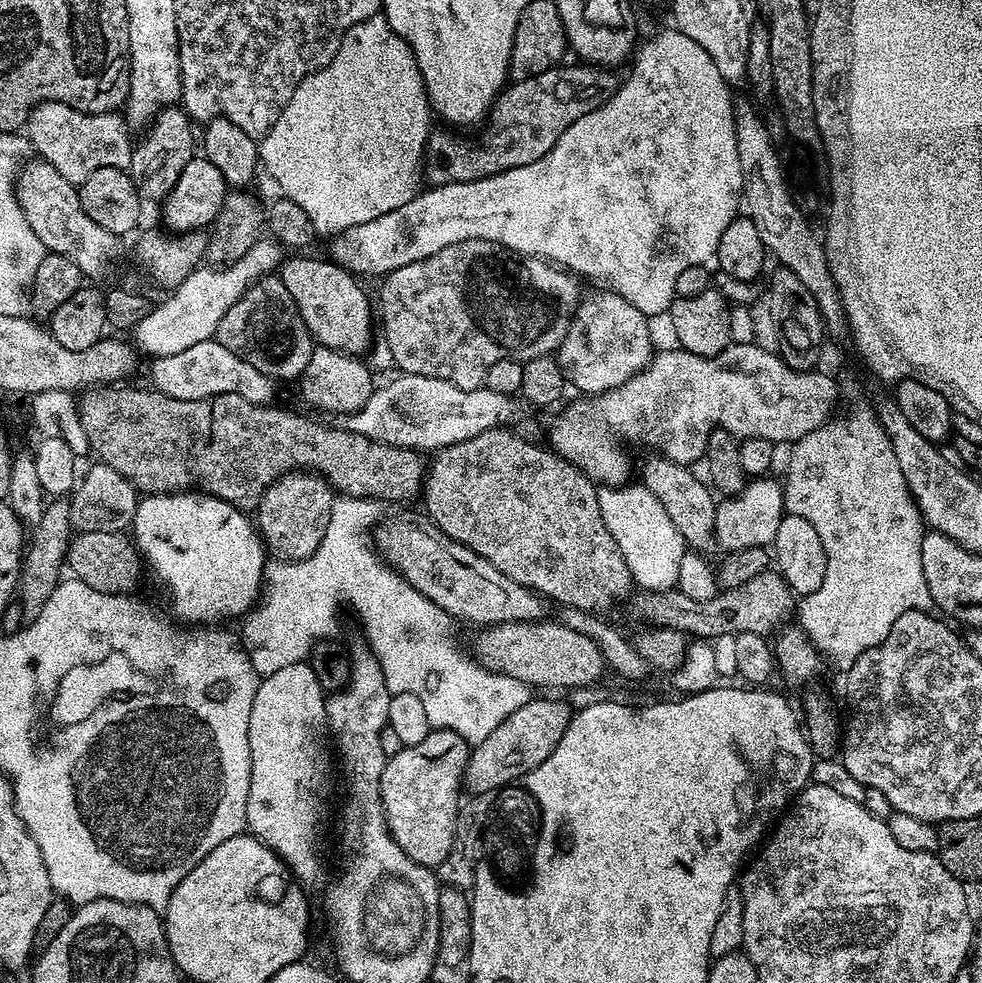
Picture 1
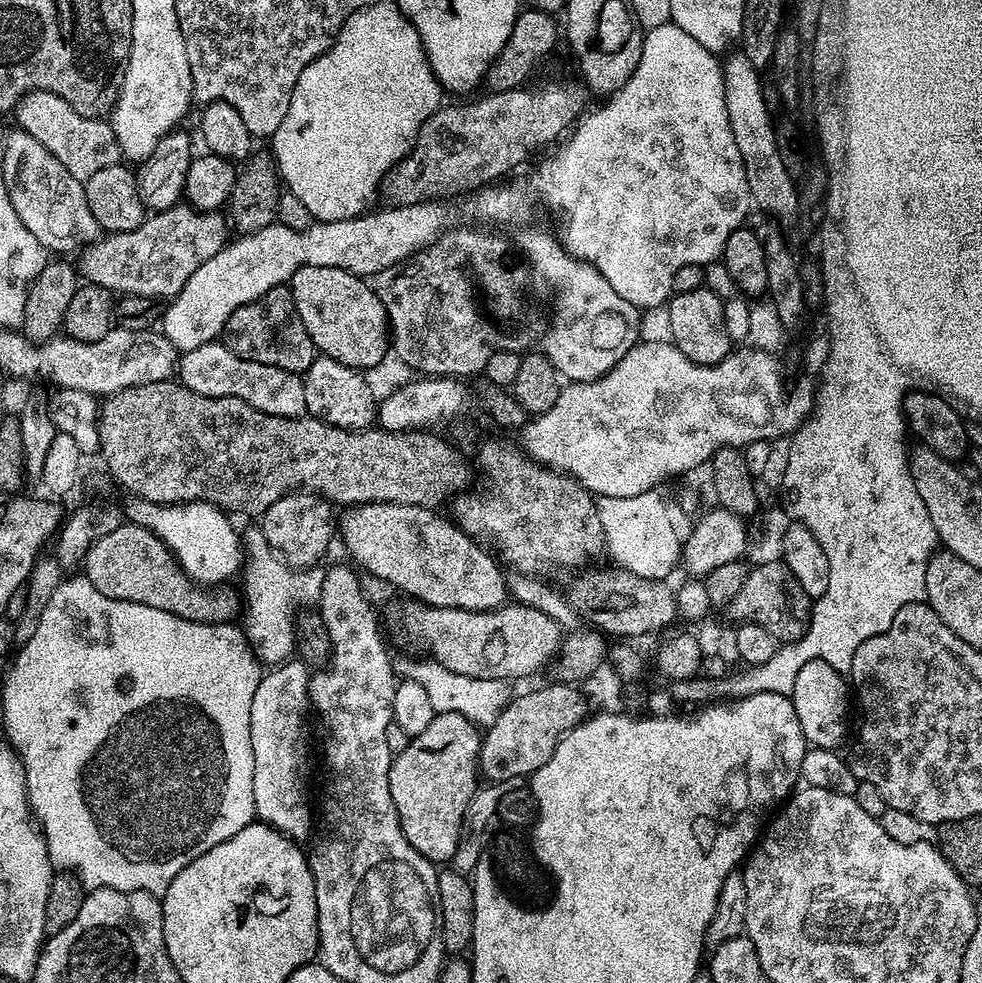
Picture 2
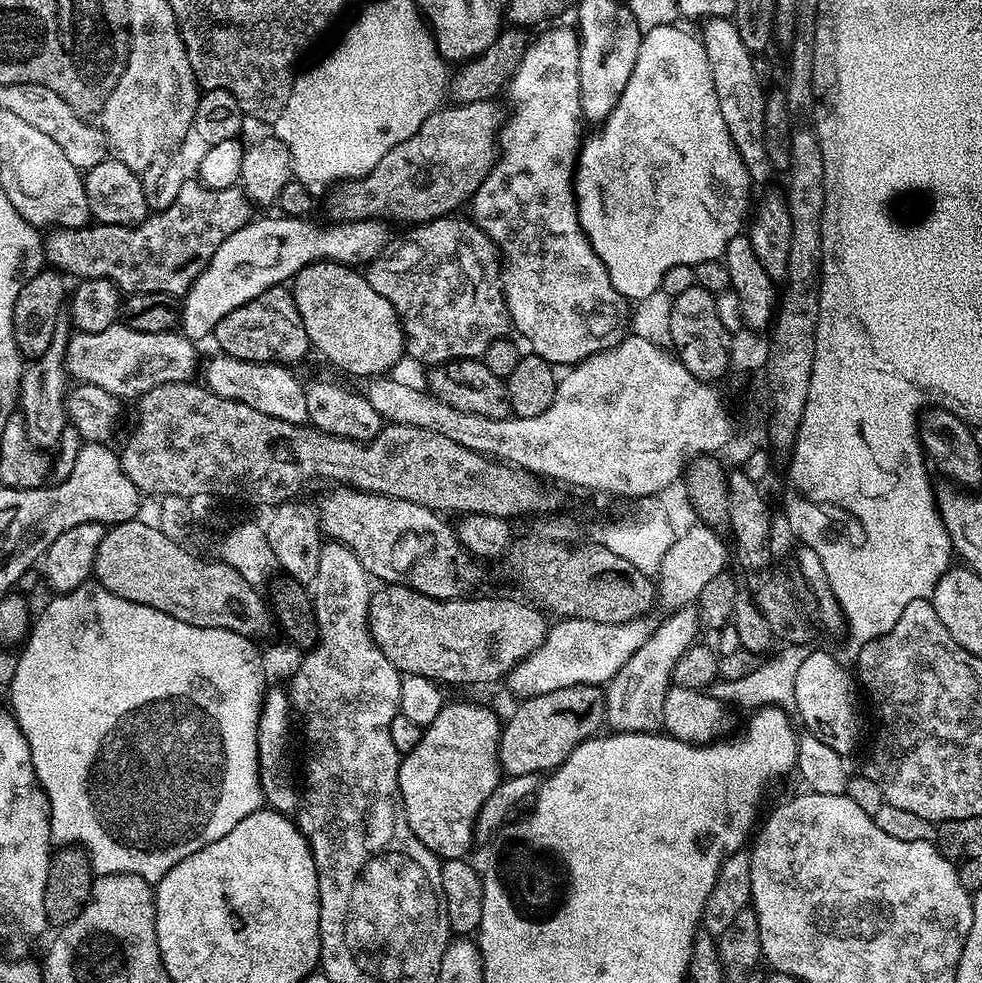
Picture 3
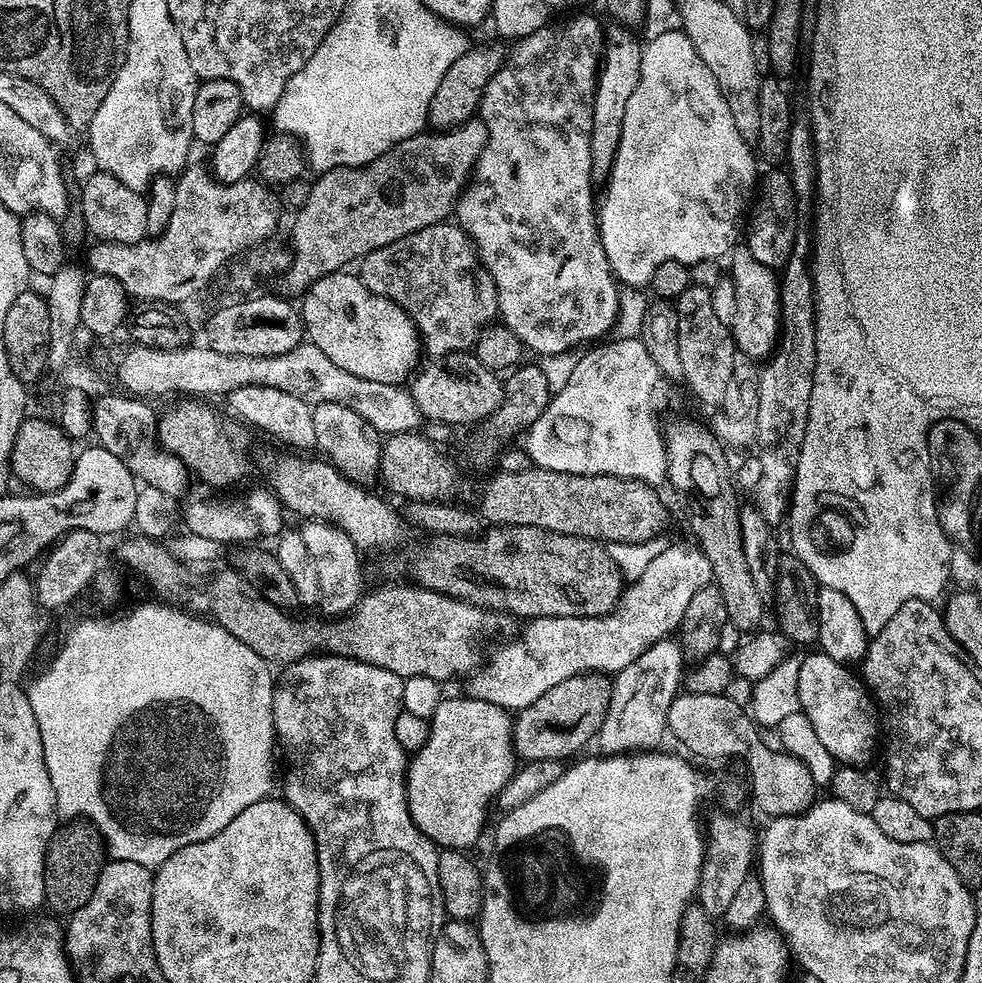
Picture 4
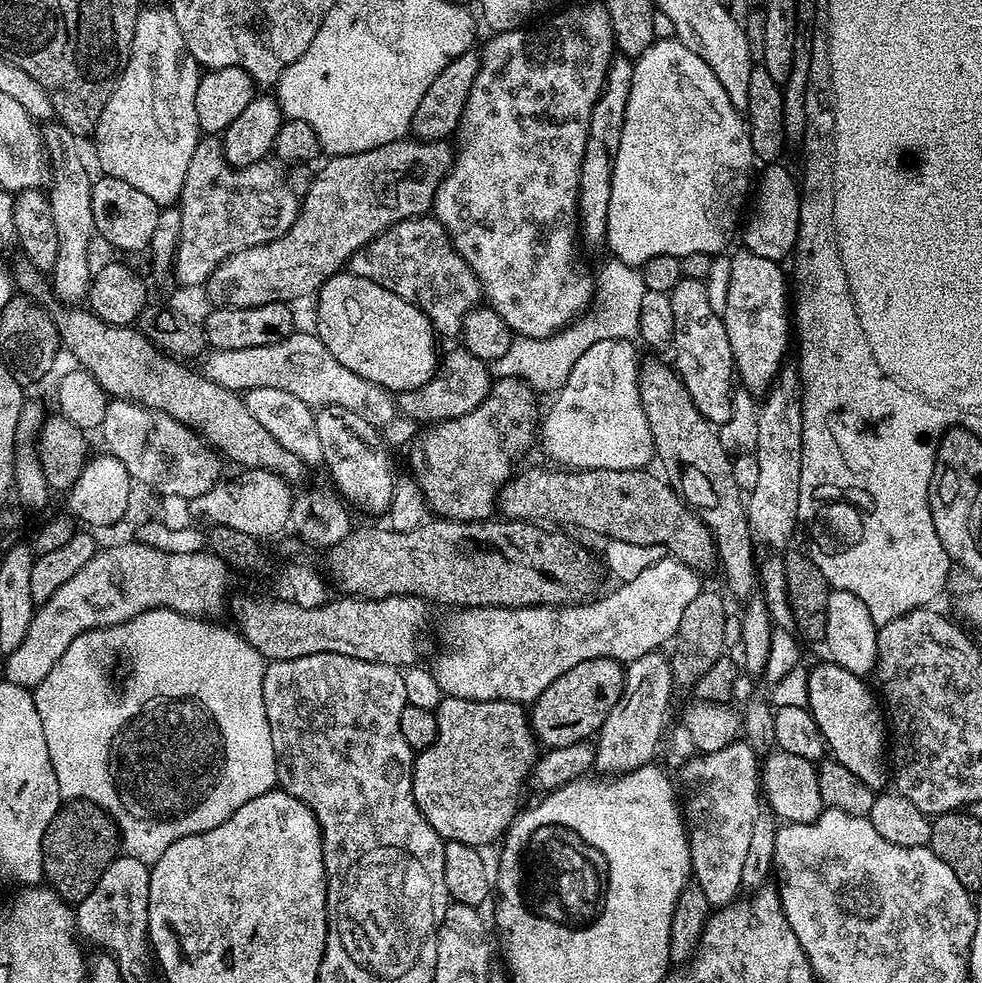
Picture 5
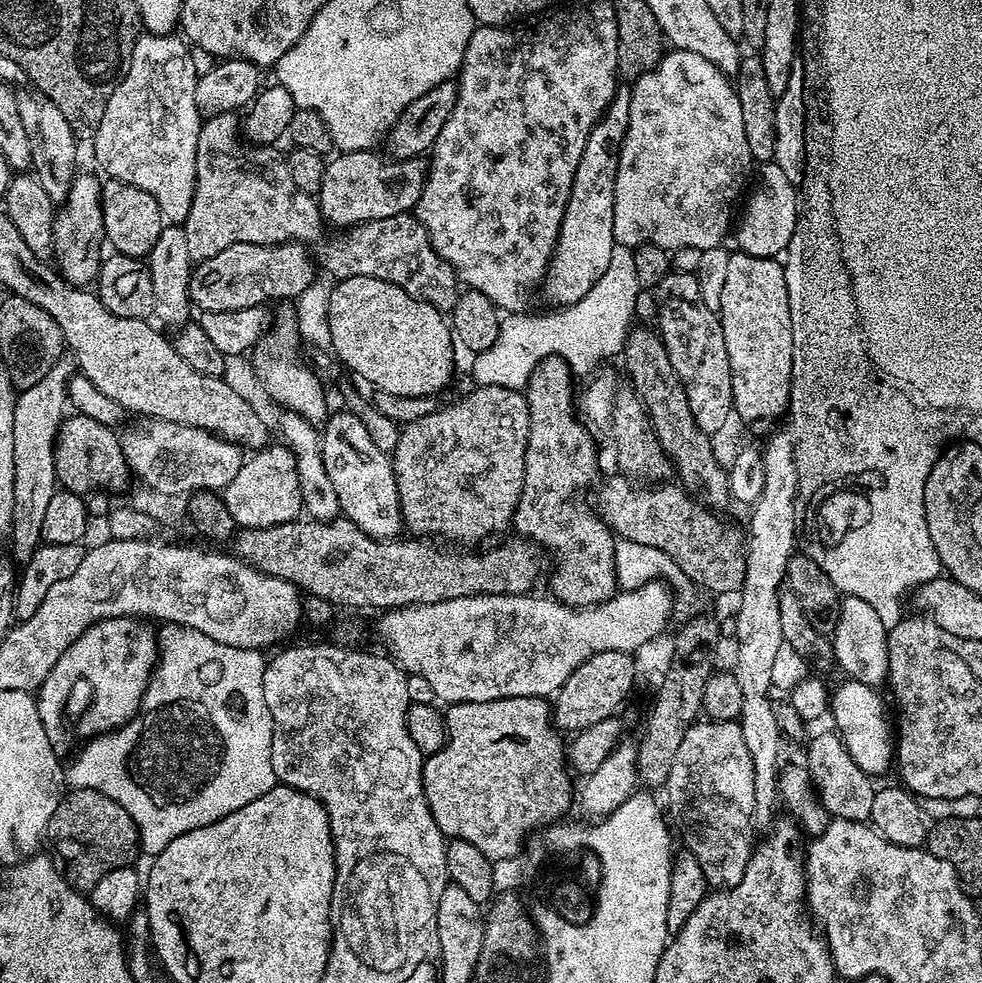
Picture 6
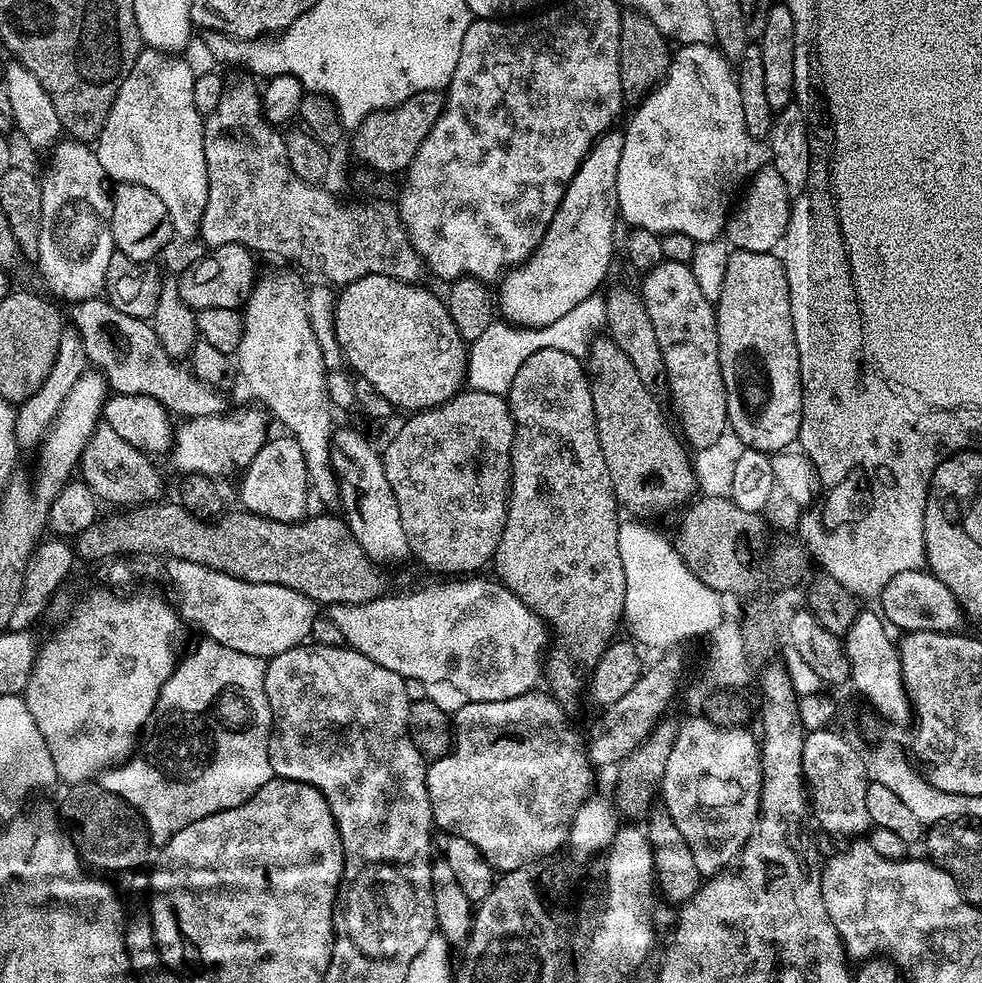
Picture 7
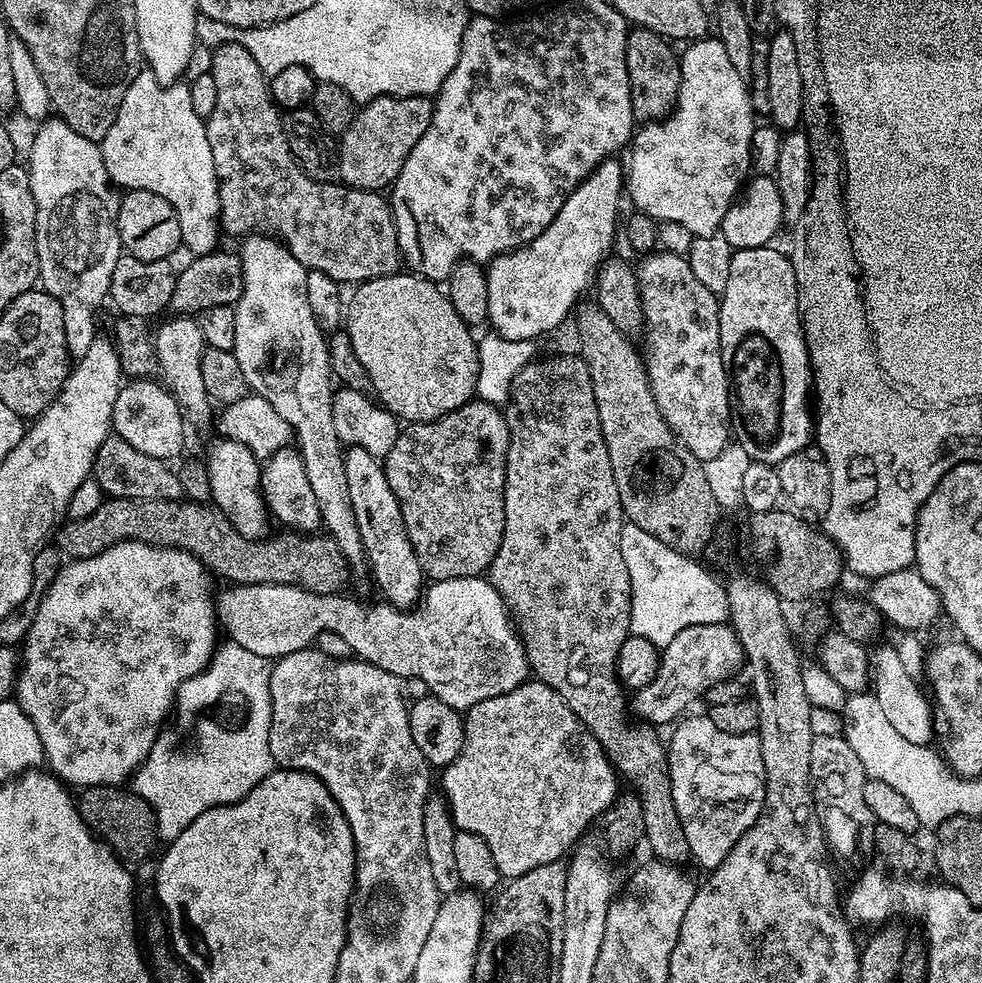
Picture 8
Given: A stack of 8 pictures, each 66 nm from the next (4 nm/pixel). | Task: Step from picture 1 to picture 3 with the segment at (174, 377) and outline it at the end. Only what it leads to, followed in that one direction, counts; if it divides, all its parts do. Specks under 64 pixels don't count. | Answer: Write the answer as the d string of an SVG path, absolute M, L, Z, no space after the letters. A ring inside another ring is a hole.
M216 354L216 357L205 368L203 365L202 376L203 372L203 387L214 393L215 396L221 396L227 400L237 400L282 422L308 424L306 390L296 381L291 367L273 363L255 364L249 360L239 360L233 356Z

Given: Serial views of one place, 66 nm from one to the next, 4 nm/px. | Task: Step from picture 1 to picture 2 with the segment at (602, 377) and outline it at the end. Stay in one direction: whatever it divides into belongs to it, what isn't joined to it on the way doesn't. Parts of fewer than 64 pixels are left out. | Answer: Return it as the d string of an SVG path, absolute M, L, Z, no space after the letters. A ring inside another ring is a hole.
M524 228L516 236L516 244L528 255L527 271L530 273L530 280L537 284L544 292L552 292L556 299L556 308L552 312L552 325L548 328L548 333L543 333L542 351L550 358L550 362L556 367L561 377L568 382L590 382L591 380L601 380L614 366L618 366L620 359L631 350L641 339L640 316L641 309L635 308L602 274L593 264L580 260L576 256L571 256L568 249L564 247L559 239L556 240L544 228Z

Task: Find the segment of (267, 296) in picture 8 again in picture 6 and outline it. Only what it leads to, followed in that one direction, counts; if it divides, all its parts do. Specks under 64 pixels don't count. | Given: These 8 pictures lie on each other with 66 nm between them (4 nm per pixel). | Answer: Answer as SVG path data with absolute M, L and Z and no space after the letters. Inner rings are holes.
M288 306L280 313L275 313L270 324L270 331L256 345L256 376L264 387L264 392L280 408L289 408L291 412L297 412L300 417L309 424L316 426L329 415L328 400L324 397L324 390L320 386L320 380L304 368L300 356L296 353L296 347L302 344L300 332L296 326L296 317L293 309Z

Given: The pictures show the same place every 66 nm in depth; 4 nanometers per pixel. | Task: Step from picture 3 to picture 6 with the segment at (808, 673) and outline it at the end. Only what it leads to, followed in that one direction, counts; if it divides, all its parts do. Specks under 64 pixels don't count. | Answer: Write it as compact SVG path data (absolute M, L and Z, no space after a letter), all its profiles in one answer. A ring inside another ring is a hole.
M847 679L830 696L830 716L834 718L844 748L851 760L873 778L891 769L895 757L894 730L886 718L886 708L878 693L875 687Z

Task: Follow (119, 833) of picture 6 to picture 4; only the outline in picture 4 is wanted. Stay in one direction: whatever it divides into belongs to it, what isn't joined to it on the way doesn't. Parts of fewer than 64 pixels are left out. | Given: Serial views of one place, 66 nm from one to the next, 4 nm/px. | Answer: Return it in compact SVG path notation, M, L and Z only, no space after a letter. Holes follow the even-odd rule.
M68 822L57 827L46 850L44 895L47 907L52 907L58 915L68 918L73 912L86 906L86 902L90 902L90 894L94 894L94 886L105 863L104 841L91 823Z

